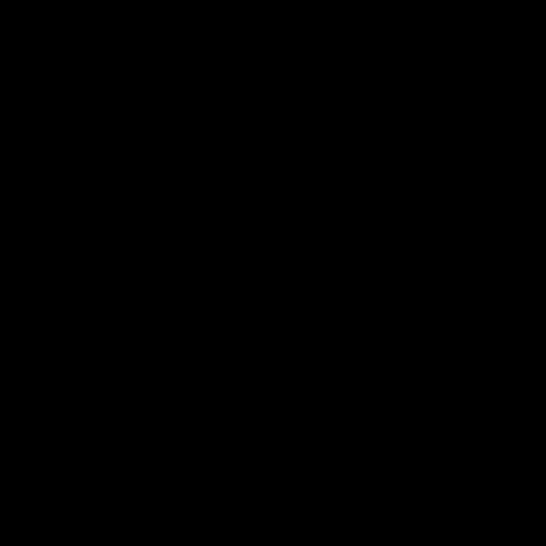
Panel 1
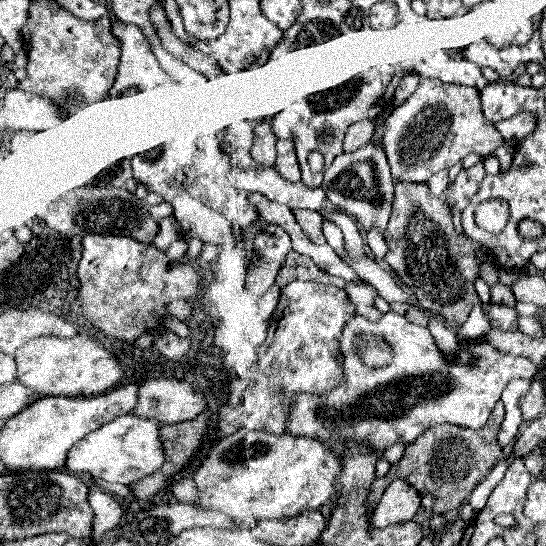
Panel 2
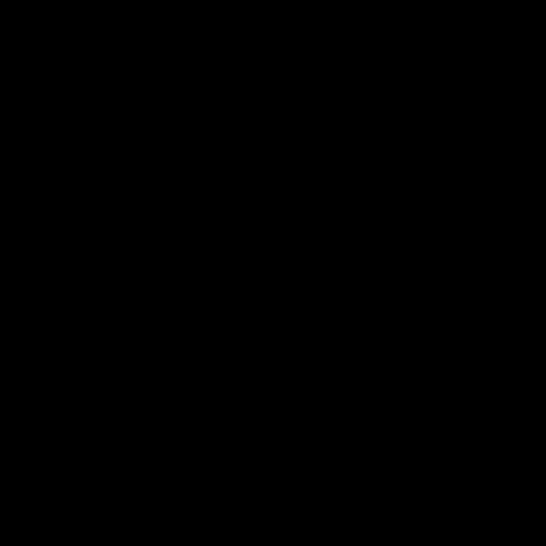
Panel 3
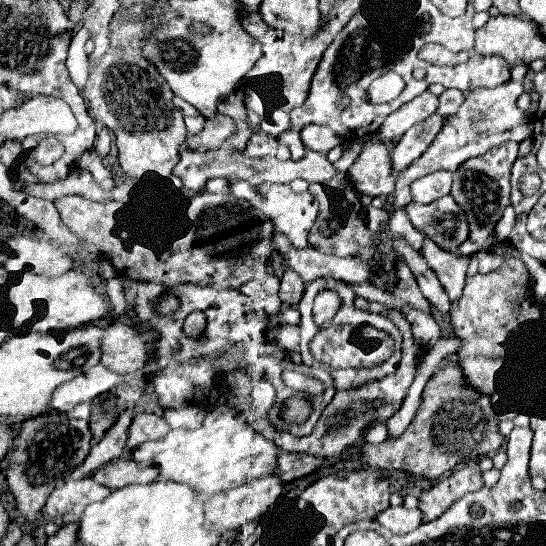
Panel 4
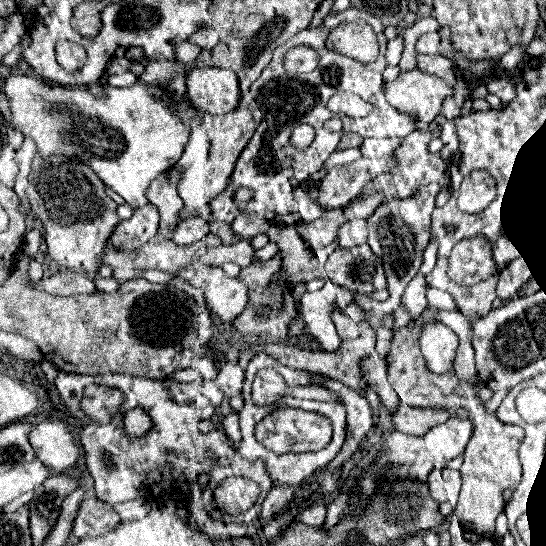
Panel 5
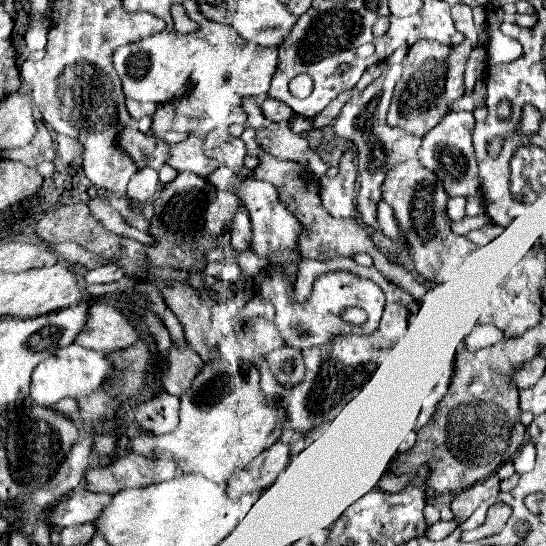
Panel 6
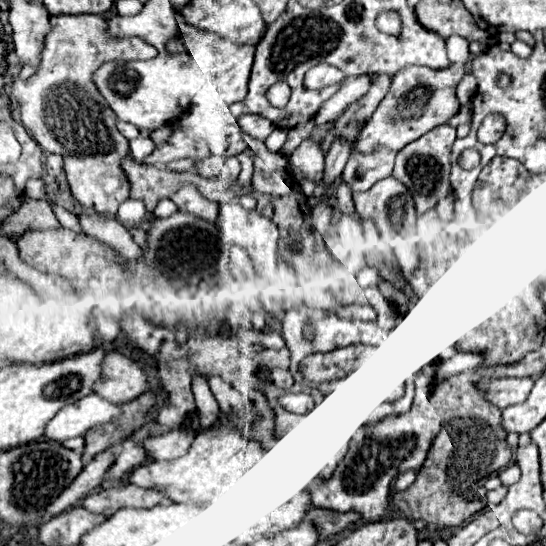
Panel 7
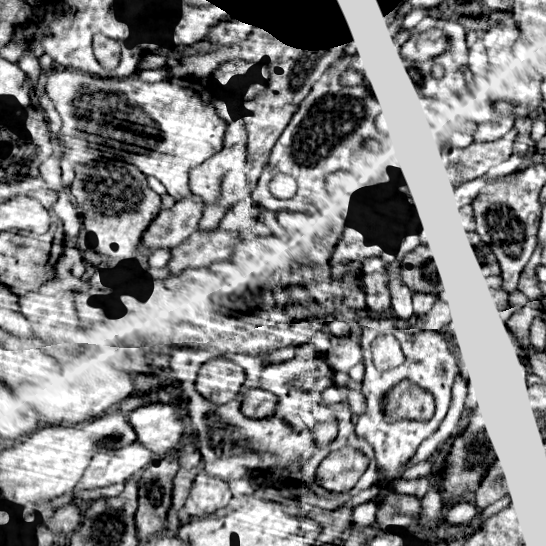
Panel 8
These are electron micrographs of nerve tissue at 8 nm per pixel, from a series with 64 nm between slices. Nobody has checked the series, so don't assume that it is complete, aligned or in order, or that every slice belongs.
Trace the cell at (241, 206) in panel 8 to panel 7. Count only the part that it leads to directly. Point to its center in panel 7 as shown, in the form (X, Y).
(212, 168)

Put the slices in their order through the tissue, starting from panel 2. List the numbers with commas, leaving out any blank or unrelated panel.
2, 6, 7, 4, 5, 8

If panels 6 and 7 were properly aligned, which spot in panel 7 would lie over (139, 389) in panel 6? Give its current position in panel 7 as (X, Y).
(154, 428)

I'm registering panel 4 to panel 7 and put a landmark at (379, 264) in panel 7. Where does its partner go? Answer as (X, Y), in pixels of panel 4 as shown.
(413, 282)

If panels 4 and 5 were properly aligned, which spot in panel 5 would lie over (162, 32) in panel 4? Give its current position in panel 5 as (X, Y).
(88, 123)

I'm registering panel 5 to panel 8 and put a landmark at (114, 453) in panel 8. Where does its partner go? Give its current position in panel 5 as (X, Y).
(8, 469)

